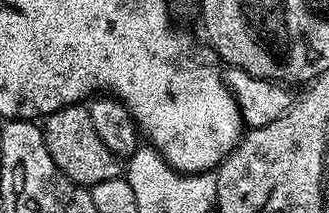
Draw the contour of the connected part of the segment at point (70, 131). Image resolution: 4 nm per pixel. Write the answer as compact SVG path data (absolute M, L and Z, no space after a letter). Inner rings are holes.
M87 104L67 105L48 114L43 118L42 128L46 147L50 151L50 159L54 159L56 166L75 185L91 187L106 179L121 176L121 158L115 157L110 151L110 147L106 147L106 143L102 143L102 139L98 139L98 131L94 131L94 123L90 123L90 111Z

